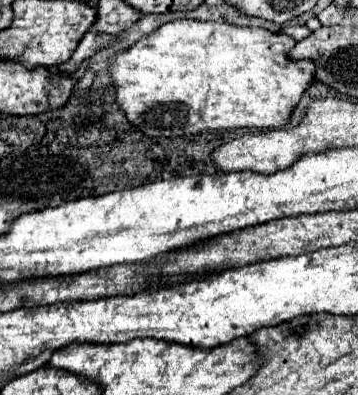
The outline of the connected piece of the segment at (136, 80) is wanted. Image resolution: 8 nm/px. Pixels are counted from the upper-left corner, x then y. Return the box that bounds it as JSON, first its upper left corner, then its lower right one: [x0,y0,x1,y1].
[111,19,315,137]

